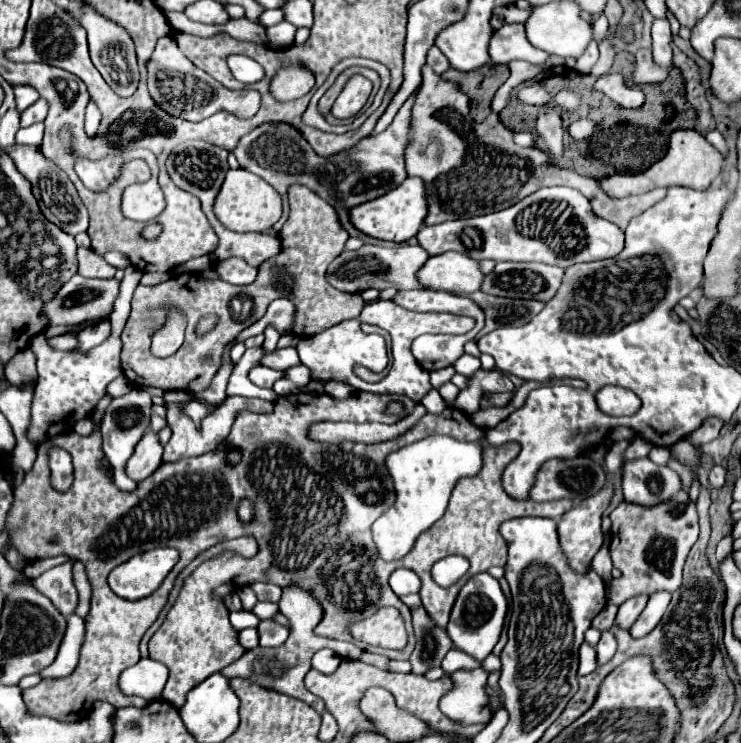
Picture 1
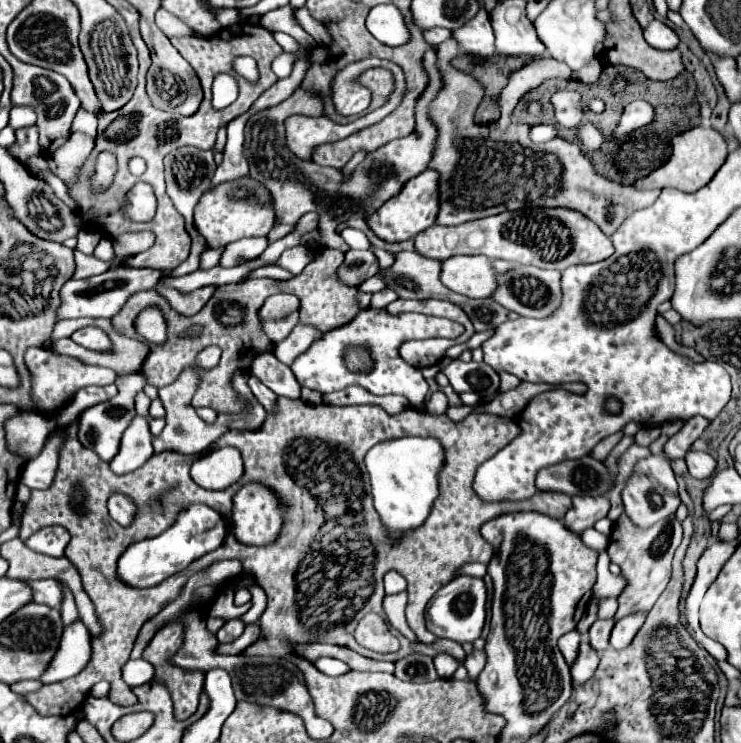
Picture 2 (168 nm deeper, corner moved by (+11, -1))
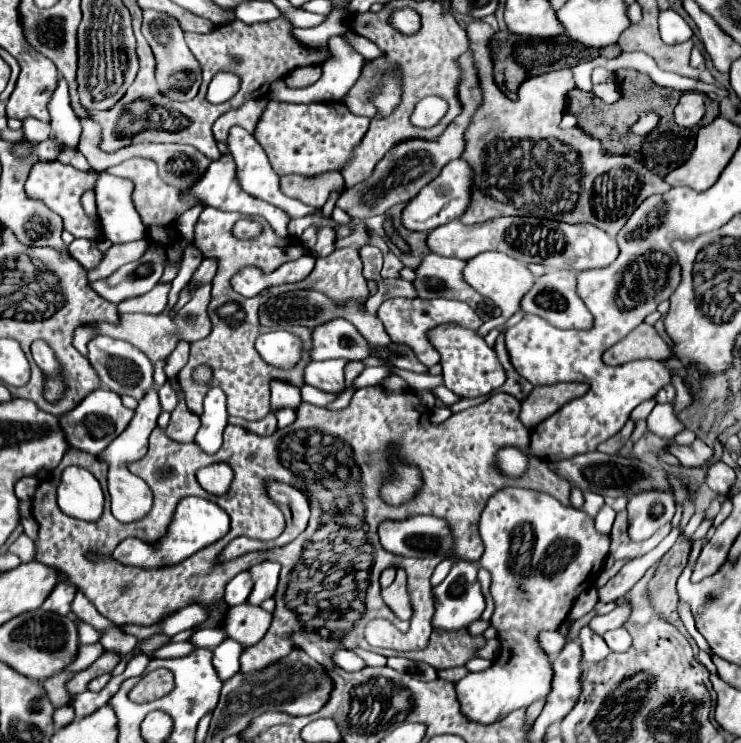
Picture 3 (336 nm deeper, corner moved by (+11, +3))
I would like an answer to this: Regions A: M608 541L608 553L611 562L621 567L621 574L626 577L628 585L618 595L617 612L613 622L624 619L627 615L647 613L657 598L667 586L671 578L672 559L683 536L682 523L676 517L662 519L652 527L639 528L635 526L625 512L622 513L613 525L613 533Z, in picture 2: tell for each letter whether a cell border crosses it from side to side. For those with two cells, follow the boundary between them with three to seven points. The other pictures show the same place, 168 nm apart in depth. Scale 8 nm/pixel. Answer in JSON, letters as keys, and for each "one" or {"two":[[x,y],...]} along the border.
{"A":"one"}

